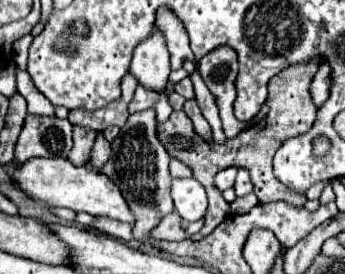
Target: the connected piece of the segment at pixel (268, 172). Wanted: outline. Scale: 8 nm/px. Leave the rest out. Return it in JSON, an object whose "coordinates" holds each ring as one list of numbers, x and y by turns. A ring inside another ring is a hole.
{"coordinates":[[313,57,305,63,295,63,291,67,285,67,281,73,277,73,271,81,269,81,269,97,267,97,267,105,269,105,269,113,263,121,255,123,253,127,241,131,237,137,227,139,223,145,215,143,213,139,207,143,205,137,201,137,195,129,193,129,193,121,187,117,185,111,173,111,171,117,165,123,157,123,157,137,163,143,163,147,167,149,167,153,179,161,183,161,185,165,189,165,195,173,195,179,205,185,207,189,207,197,209,197,209,209,205,213,205,225,199,233,195,233,191,239,203,239,205,235,209,235,221,221,224,221,230,215,230,204,225,201,222,192,215,187,213,177,227,169,227,167,245,167,251,173,253,185,255,185,255,195,259,197,261,203,271,203,271,201,285,201,293,207,303,207,307,203,305,195,297,195,289,189,283,187,283,183,273,177,273,155,275,151,291,137,301,135,305,131,311,129,311,125,315,123,317,117,317,105,311,99,309,87,311,81,319,69,319,59]]}

